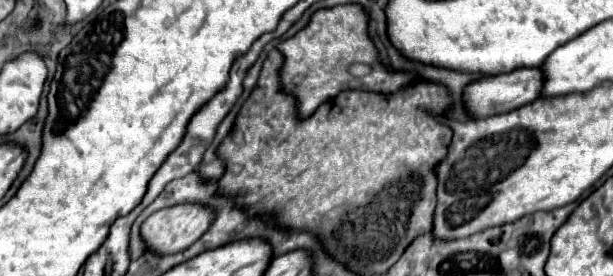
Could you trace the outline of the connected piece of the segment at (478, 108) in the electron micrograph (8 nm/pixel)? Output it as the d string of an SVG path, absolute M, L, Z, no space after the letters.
M518 68L518 70L506 72L506 74L480 78L464 90L466 110L474 118L488 118L492 114L502 114L502 112L508 112L508 110L516 110L516 108L540 98L542 88L544 88L544 80L546 78L544 78L544 72L540 68Z

